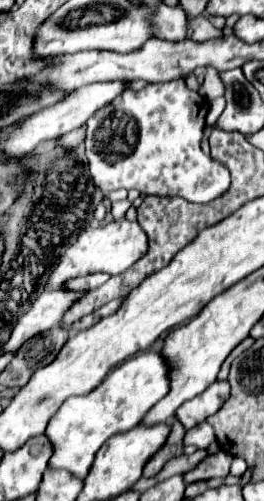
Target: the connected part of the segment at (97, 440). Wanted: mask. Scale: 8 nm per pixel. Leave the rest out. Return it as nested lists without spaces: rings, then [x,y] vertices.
[[[140,353],[126,359],[90,395],[68,399],[50,419],[44,435],[52,445],[50,469],[66,469],[72,477],[84,479],[96,451],[118,433],[126,433],[140,423],[144,413],[168,393],[168,367],[158,353]]]

